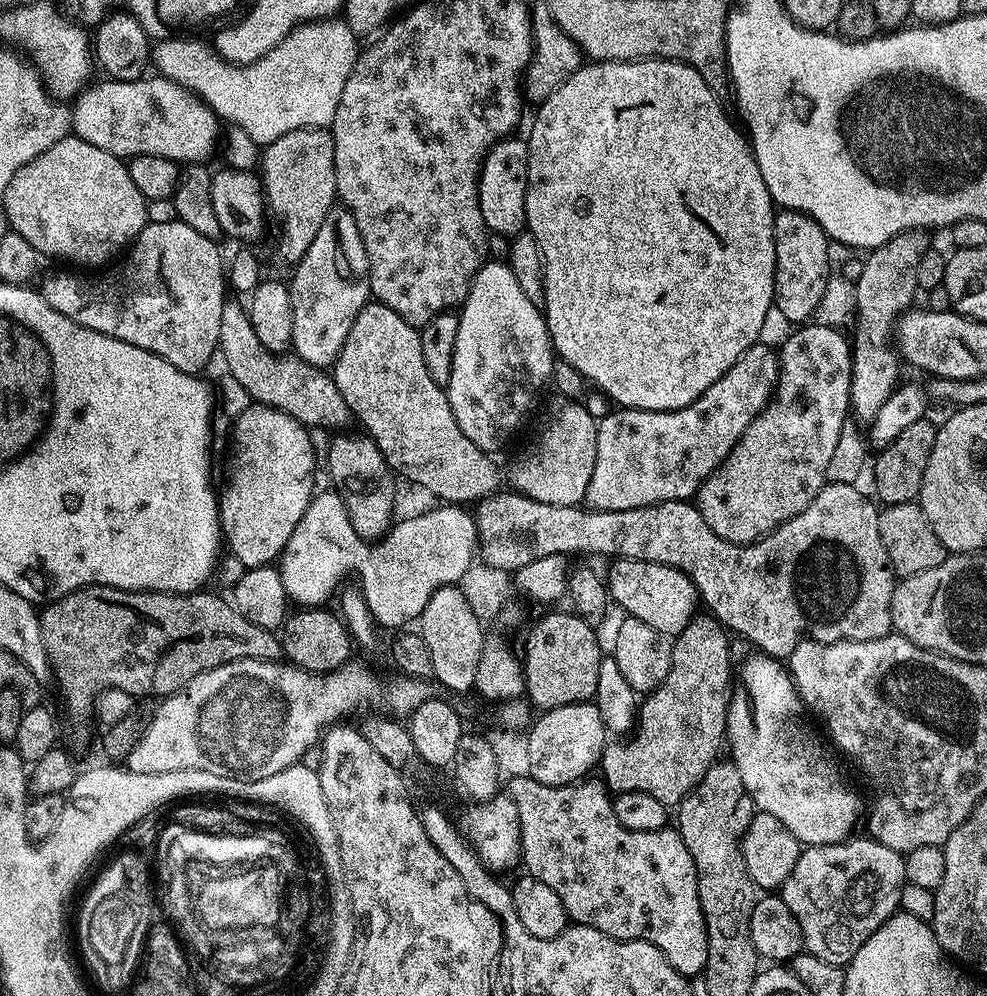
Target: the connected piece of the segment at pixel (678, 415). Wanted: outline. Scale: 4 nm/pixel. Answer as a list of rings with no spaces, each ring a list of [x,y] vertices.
[[[757,342],[742,354],[738,362],[718,382],[714,382],[694,402],[673,412],[655,412],[641,408],[617,407],[609,416],[600,416],[596,429],[596,457],[594,474],[590,474],[590,486],[584,500],[589,509],[597,512],[621,512],[635,508],[648,508],[664,500],[691,501],[700,491],[706,477],[713,475],[727,461],[732,448],[742,438],[752,421],[764,411],[774,392],[776,377],[780,374],[780,362],[772,352]]]

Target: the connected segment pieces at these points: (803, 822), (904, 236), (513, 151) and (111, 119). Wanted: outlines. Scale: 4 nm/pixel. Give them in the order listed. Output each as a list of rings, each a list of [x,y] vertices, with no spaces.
[[[752,654],[744,664],[744,669],[740,672],[740,689],[732,696],[732,701],[726,704],[726,744],[732,747],[732,756],[730,763],[736,767],[742,780],[742,786],[748,797],[751,798],[753,805],[759,811],[770,814],[782,824],[782,826],[792,835],[793,838],[800,841],[801,845],[811,846],[814,844],[842,844],[849,839],[852,828],[852,796],[848,793],[848,784],[844,781],[844,776],[840,773],[840,768],[832,760],[823,760],[824,752],[820,749],[820,744],[804,729],[804,724],[796,720],[796,715],[802,709],[800,694],[796,690],[796,685],[785,665],[779,659],[763,654]]]
[[[924,230],[904,232],[873,249],[864,260],[862,274],[855,281],[858,334],[856,340],[854,336],[850,410],[853,417],[864,424],[871,423],[877,416],[899,381],[899,357],[885,346],[888,340],[891,341],[897,320],[911,307],[910,302],[918,294],[918,265],[922,254],[931,249],[929,236]]]
[[[505,138],[488,150],[480,169],[480,209],[489,233],[515,238],[525,231],[528,193],[528,145],[523,139]]]
[[[152,74],[138,80],[101,81],[77,95],[71,105],[71,131],[98,150],[121,158],[161,156],[184,166],[196,166],[211,154],[216,139],[221,139],[222,124],[216,113],[165,76]]]

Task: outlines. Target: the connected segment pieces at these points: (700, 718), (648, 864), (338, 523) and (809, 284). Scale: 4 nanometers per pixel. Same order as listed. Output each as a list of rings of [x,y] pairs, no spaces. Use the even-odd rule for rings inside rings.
[[[697,614],[692,621],[675,637],[670,651],[670,670],[666,678],[654,691],[643,697],[638,708],[638,727],[635,729],[636,741],[625,747],[620,744],[616,752],[611,746],[602,752],[605,785],[611,786],[616,780],[616,756],[624,767],[623,791],[645,792],[666,806],[679,805],[680,801],[696,787],[711,764],[717,763],[716,747],[722,744],[722,700],[716,697],[716,688],[722,684],[722,676],[728,670],[728,636],[719,620],[708,614]]]
[[[521,774],[517,780],[512,780],[508,784],[508,789],[506,789],[506,795],[509,799],[513,800],[516,804],[516,809],[518,810],[518,822],[520,823],[520,855],[522,857],[522,864],[525,864],[527,875],[533,876],[536,880],[541,880],[542,882],[546,882],[546,886],[550,886],[550,890],[554,890],[554,894],[558,894],[560,896],[560,901],[562,902],[562,906],[566,910],[566,914],[568,915],[569,921],[572,924],[585,924],[586,926],[590,926],[591,928],[597,928],[598,930],[602,930],[602,934],[606,934],[607,936],[613,936],[614,938],[618,938],[619,940],[645,940],[646,942],[650,942],[654,945],[658,950],[662,950],[662,954],[665,958],[670,962],[670,966],[674,966],[674,970],[678,970],[683,974],[683,976],[689,978],[699,977],[701,973],[703,973],[704,967],[707,962],[707,926],[704,924],[704,914],[702,912],[702,906],[699,904],[699,894],[698,894],[698,882],[696,881],[696,867],[694,866],[694,857],[690,854],[690,850],[688,849],[688,841],[682,839],[680,837],[679,831],[675,827],[665,826],[663,828],[658,829],[656,832],[631,832],[630,830],[626,830],[619,822],[618,818],[614,814],[614,810],[612,809],[612,800],[610,796],[607,796],[605,785],[603,783],[597,782],[595,784],[592,781],[592,778],[585,779],[583,782],[577,782],[575,784],[563,784],[562,786],[546,786],[542,782],[538,782],[530,775]]]
[[[329,490],[321,496],[320,493],[313,495],[294,534],[290,534],[278,557],[278,571],[284,595],[289,601],[296,603],[297,600],[300,603],[297,605],[300,606],[323,605],[324,599],[339,586],[344,571],[349,571],[350,549],[357,540],[356,531],[348,520],[348,511],[344,508],[344,499],[339,492]]]
[[[780,210],[776,213],[776,295],[774,308],[792,326],[800,326],[815,317],[830,277],[828,270],[828,236],[804,212]]]

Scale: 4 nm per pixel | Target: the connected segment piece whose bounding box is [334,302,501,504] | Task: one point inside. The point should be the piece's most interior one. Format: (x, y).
(381, 373)

